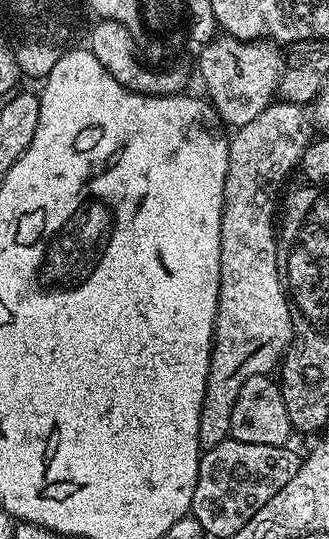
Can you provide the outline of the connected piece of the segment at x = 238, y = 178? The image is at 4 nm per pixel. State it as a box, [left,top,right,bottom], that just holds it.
[199,101,313,449]

